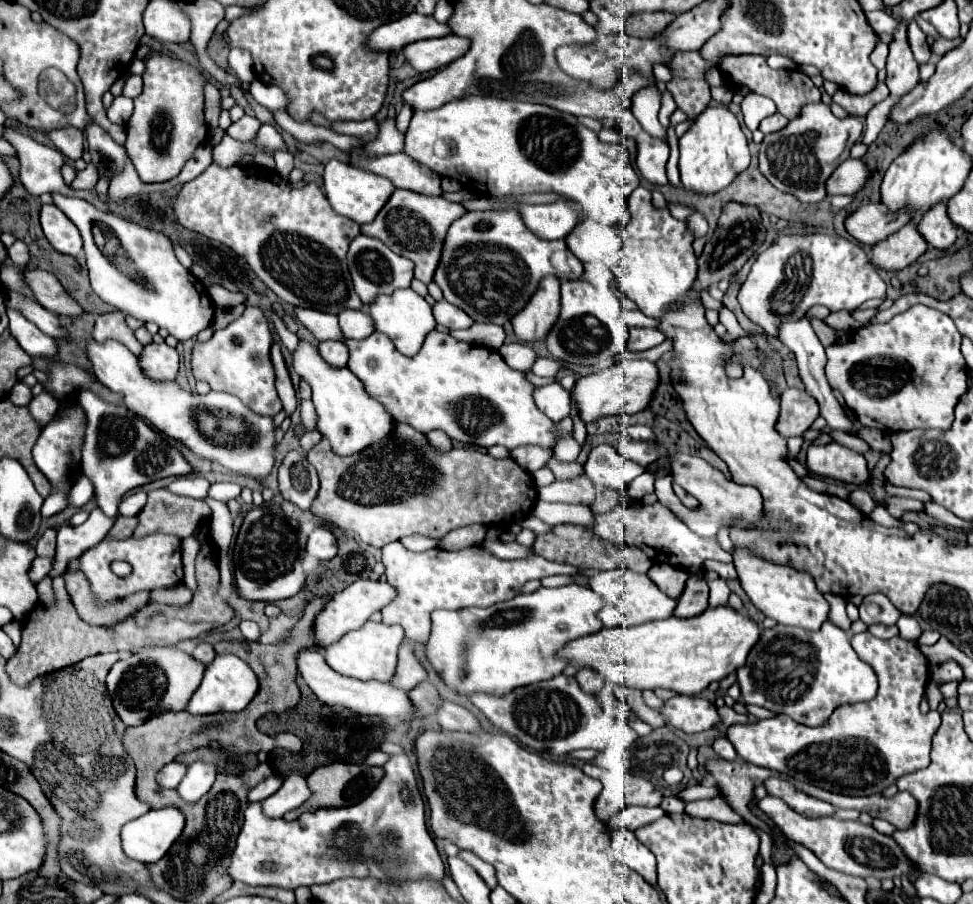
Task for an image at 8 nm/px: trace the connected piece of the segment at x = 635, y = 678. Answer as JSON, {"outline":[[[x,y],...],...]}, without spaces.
{"outline":[[[721,605],[715,609],[709,607],[701,615],[689,617],[689,619],[669,617],[669,619],[659,619],[659,621],[651,621],[637,627],[613,627],[613,629],[605,627],[593,635],[571,641],[567,647],[563,647],[561,655],[579,667],[591,667],[599,671],[605,679],[613,681],[615,685],[629,685],[641,691],[643,689],[653,691],[657,687],[665,687],[681,695],[697,695],[703,689],[707,689],[711,681],[721,681],[729,673],[743,667],[751,647],[759,641],[759,637],[761,637],[761,629],[757,627],[757,621],[753,621],[749,615],[741,611]]]}

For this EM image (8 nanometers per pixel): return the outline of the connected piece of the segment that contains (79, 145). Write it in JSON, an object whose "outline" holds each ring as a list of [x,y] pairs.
{"outline":[[[65,127],[65,129],[55,129],[47,133],[53,145],[69,159],[79,159],[83,155],[83,131],[75,127]]]}

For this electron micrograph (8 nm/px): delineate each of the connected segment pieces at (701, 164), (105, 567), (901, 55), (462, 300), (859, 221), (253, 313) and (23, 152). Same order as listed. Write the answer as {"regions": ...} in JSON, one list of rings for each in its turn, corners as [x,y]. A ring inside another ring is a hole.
{"regions":[[[[723,105],[707,107],[695,125],[679,139],[681,183],[693,193],[717,193],[725,189],[743,169],[749,167],[749,147],[737,117]]],[[[149,535],[143,539],[129,537],[125,541],[119,539],[103,539],[99,545],[87,549],[81,555],[81,571],[87,575],[93,595],[97,601],[113,601],[123,599],[131,593],[137,593],[141,589],[159,589],[169,587],[183,581],[183,565],[181,565],[181,541],[171,535]],[[113,561],[127,561],[131,563],[133,571],[127,577],[117,577],[111,571]]],[[[899,19],[899,29],[895,31],[895,41],[889,45],[887,57],[887,87],[891,97],[899,99],[901,95],[909,93],[921,79],[919,79],[919,65],[909,49],[907,41],[907,21]]],[[[517,209],[501,211],[467,211],[461,219],[455,219],[447,231],[439,267],[435,271],[435,283],[441,287],[443,297],[463,309],[473,321],[505,325],[505,317],[511,319],[519,313],[529,297],[535,293],[541,277],[559,275],[561,279],[579,279],[583,275],[581,261],[569,251],[565,241],[545,241],[535,237],[523,223]]],[[[879,203],[879,205],[863,205],[857,211],[853,211],[847,217],[845,227],[857,241],[875,245],[885,237],[889,237],[891,233],[899,231],[899,227],[903,227],[907,221],[909,215],[905,215],[905,211],[889,215],[889,211],[885,211],[885,207],[881,207]]],[[[247,307],[245,313],[221,331],[215,331],[207,343],[195,343],[193,347],[193,375],[205,379],[213,391],[225,391],[239,397],[257,415],[277,415],[281,401],[275,391],[275,371],[269,359],[273,335],[269,321],[259,307]]],[[[5,127],[5,133],[3,133],[3,139],[9,141],[17,153],[19,153],[19,161],[21,161],[21,173],[19,173],[19,181],[23,183],[23,187],[31,193],[31,195],[43,195],[43,193],[58,192],[66,196],[78,197],[89,203],[91,203],[97,210],[101,212],[111,213],[107,207],[99,200],[94,191],[74,190],[71,187],[65,186],[63,183],[63,177],[59,173],[61,165],[65,163],[63,161],[63,155],[53,149],[53,147],[47,147],[47,145],[41,145],[37,141],[33,141],[29,135],[23,135],[19,131],[15,131],[13,127]]]]}

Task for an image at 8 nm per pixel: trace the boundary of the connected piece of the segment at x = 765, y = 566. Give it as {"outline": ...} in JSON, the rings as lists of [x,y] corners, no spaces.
{"outline":[[[733,551],[733,563],[737,567],[739,581],[753,601],[753,605],[763,611],[767,617],[775,619],[781,625],[795,625],[803,629],[817,631],[827,619],[829,619],[829,601],[823,597],[823,593],[817,591],[813,577],[807,573],[801,573],[793,567],[781,567],[767,563],[749,551]]]}

